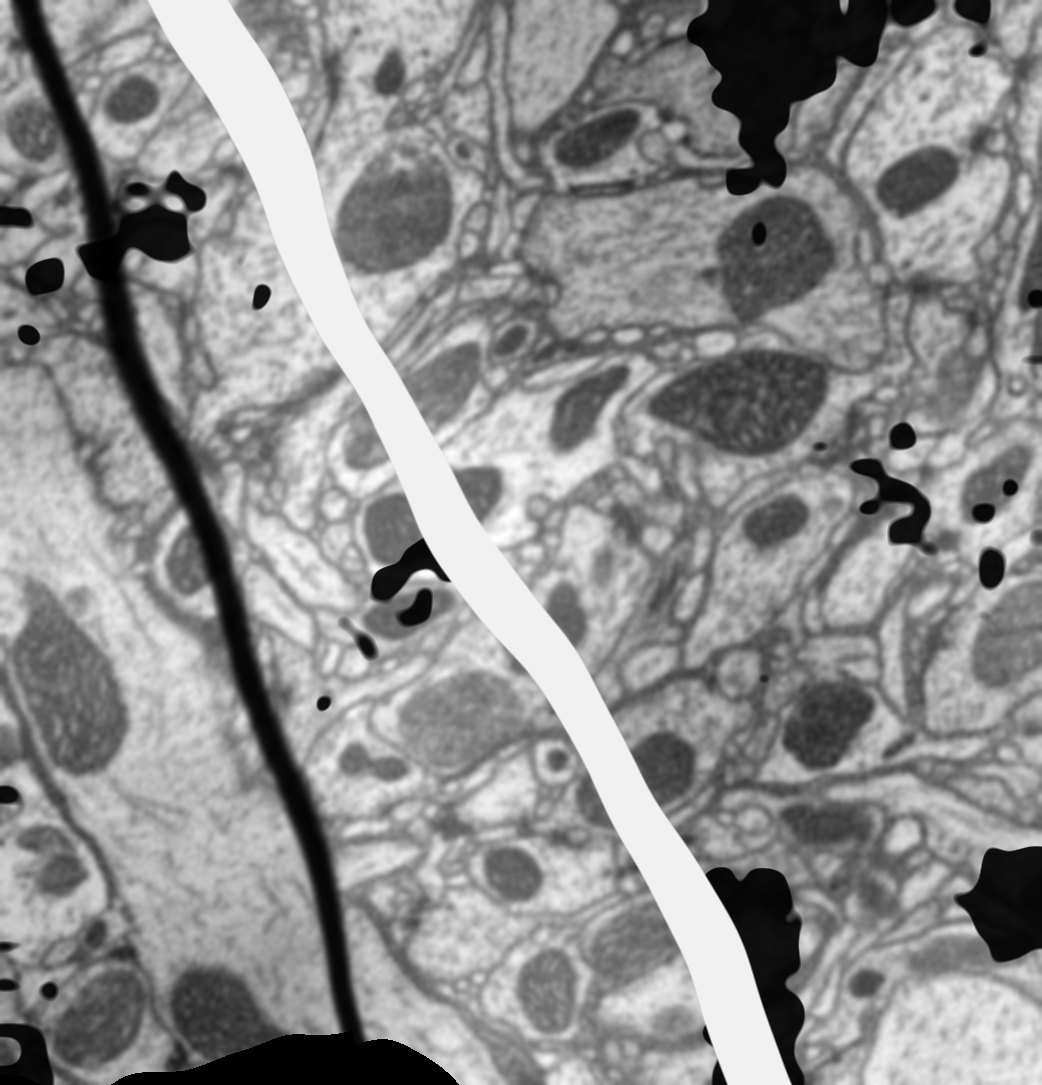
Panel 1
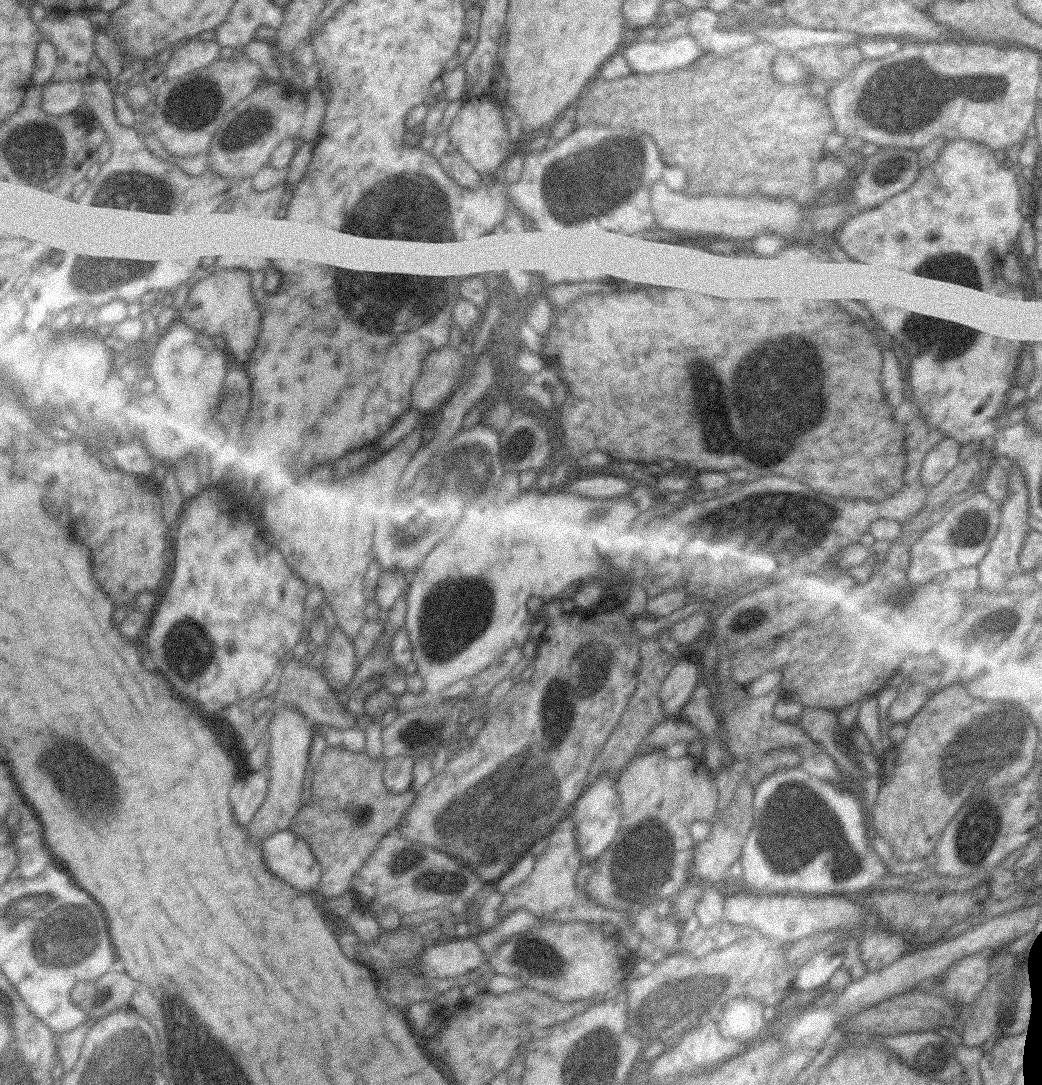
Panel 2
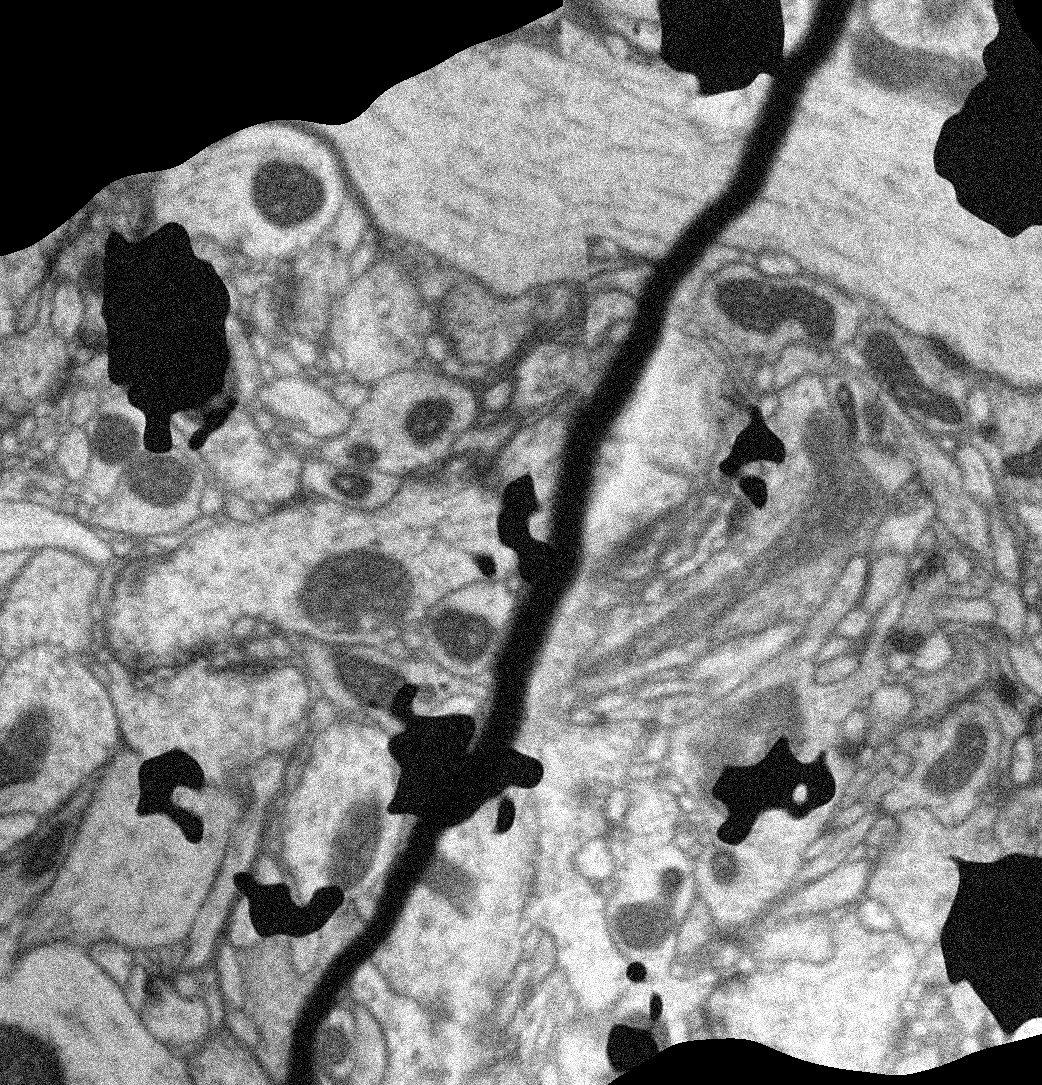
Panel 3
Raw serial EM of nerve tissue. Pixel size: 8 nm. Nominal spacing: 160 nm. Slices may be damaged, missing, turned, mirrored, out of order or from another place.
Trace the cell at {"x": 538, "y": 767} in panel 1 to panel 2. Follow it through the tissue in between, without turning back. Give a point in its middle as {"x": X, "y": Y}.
{"x": 595, "y": 819}

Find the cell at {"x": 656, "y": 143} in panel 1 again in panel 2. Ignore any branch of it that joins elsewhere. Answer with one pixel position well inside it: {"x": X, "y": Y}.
{"x": 741, "y": 218}

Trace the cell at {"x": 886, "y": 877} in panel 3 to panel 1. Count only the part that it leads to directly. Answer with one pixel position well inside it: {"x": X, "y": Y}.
{"x": 1008, "y": 640}

